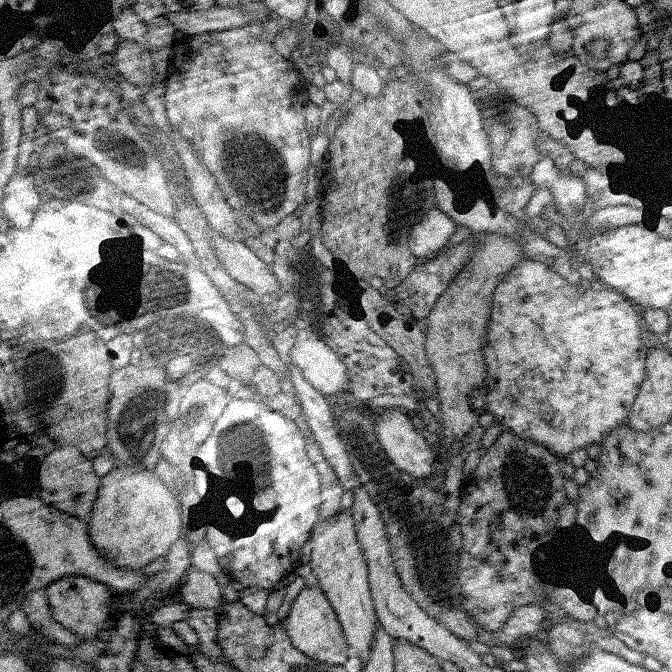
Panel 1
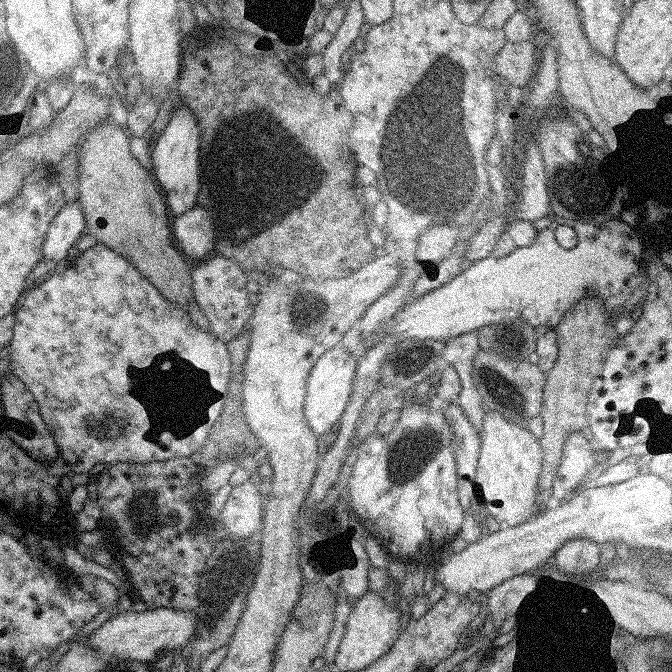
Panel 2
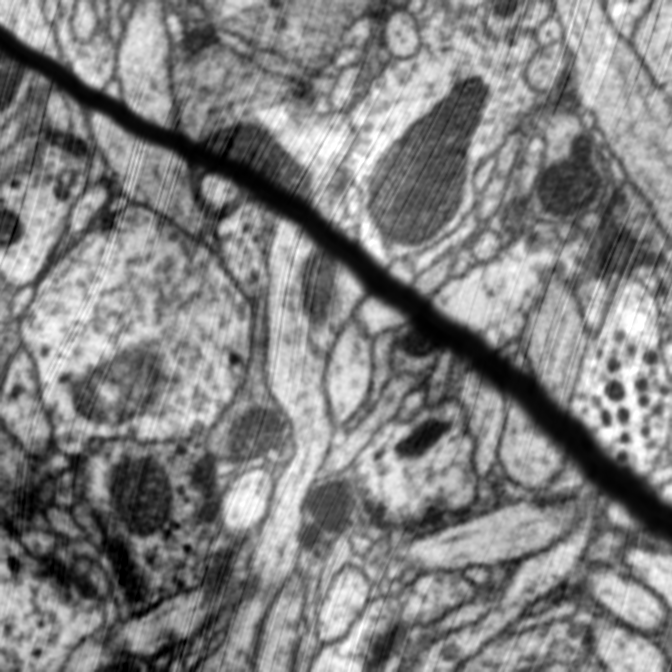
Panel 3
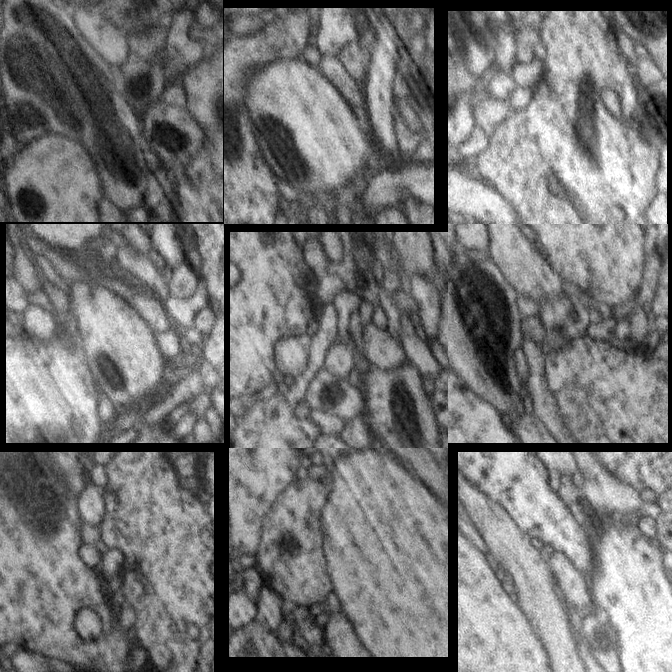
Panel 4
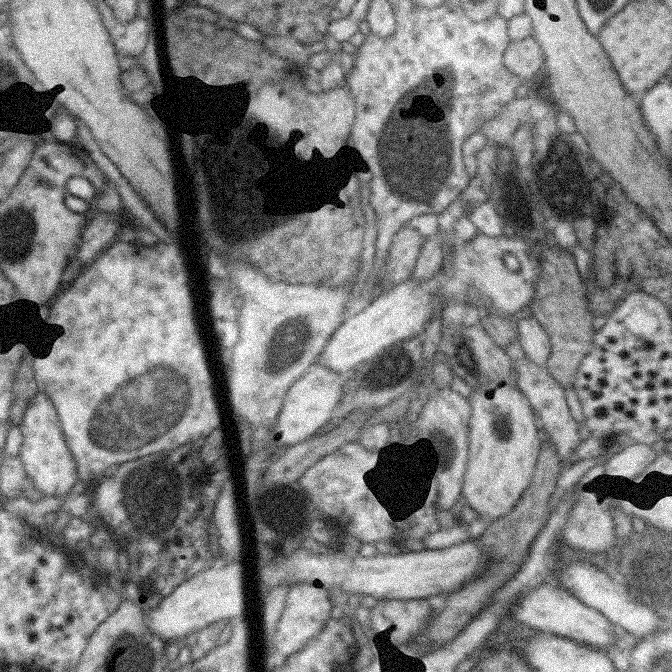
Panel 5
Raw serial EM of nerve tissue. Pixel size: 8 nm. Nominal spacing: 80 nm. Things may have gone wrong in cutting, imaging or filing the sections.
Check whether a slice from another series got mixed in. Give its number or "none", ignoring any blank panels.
4

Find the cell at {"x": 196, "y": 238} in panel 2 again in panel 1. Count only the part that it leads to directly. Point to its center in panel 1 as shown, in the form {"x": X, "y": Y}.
{"x": 431, "y": 231}

